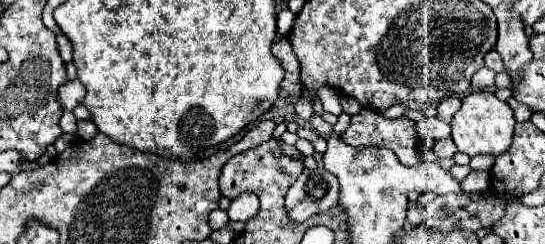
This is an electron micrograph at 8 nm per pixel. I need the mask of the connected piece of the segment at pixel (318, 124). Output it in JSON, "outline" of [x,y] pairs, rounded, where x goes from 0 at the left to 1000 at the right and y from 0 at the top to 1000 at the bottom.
{"outline":[[[569,480],[569,512],[572,512],[572,537],[580,537],[583,553],[591,553],[591,561],[606,561],[606,553],[613,553],[613,529],[609,529],[609,512],[602,512],[591,480]]]}

